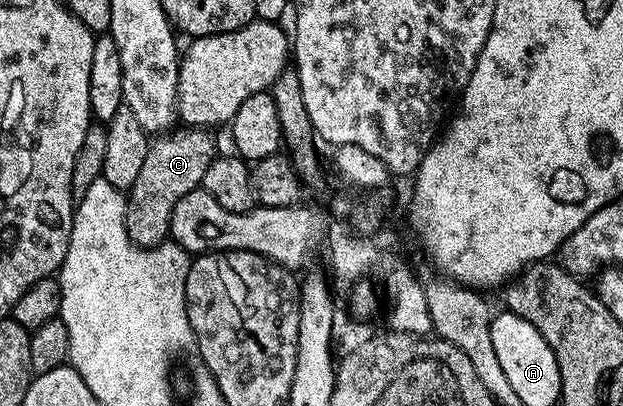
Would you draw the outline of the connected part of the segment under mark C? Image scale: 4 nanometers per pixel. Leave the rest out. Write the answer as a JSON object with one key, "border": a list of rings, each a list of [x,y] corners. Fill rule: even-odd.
{"border":[[[178,126],[151,143],[144,166],[140,166],[140,174],[126,196],[128,238],[139,248],[155,248],[169,237],[176,202],[201,185],[204,170],[214,161],[216,149],[210,136],[205,128]]]}

